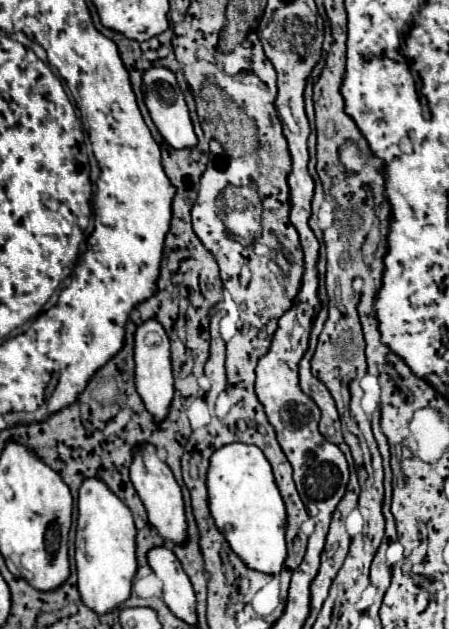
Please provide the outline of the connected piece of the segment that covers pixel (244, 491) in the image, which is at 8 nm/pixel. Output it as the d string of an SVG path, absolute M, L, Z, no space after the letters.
M241 442L219 448L211 456L207 490L211 516L217 528L225 534L233 552L253 570L265 574L279 574L287 558L287 512L265 454L257 446Z

